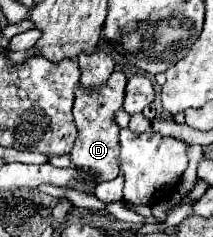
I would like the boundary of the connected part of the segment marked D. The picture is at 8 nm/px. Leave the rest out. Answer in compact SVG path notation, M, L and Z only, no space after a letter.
M115 70L107 82L95 90L95 94L87 94L83 86L75 86L75 102L73 102L73 118L77 124L77 140L71 150L71 160L75 166L81 166L85 172L95 176L97 182L107 182L119 176L119 126L113 116L123 108L127 76L121 70Z

